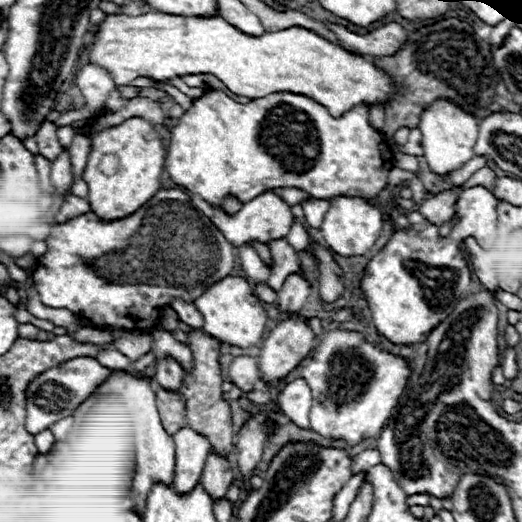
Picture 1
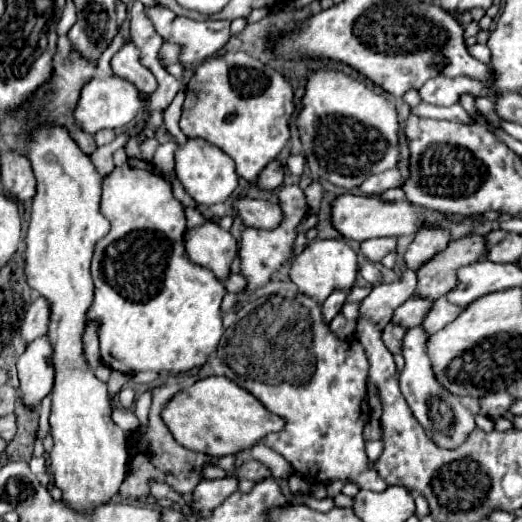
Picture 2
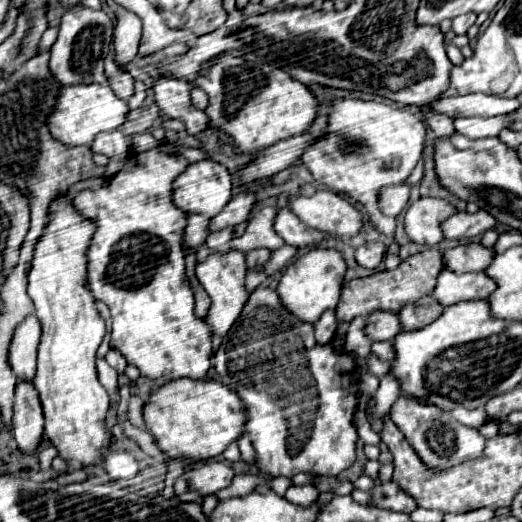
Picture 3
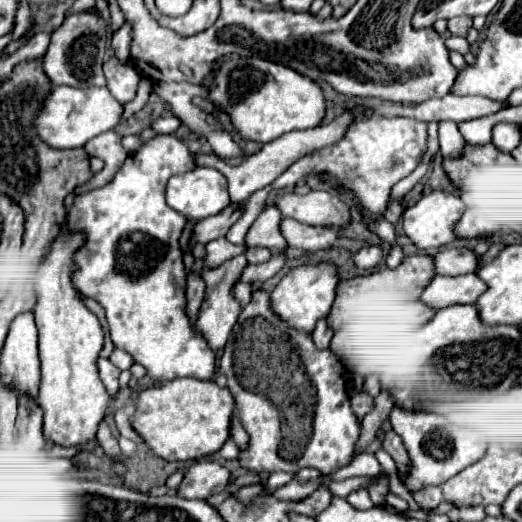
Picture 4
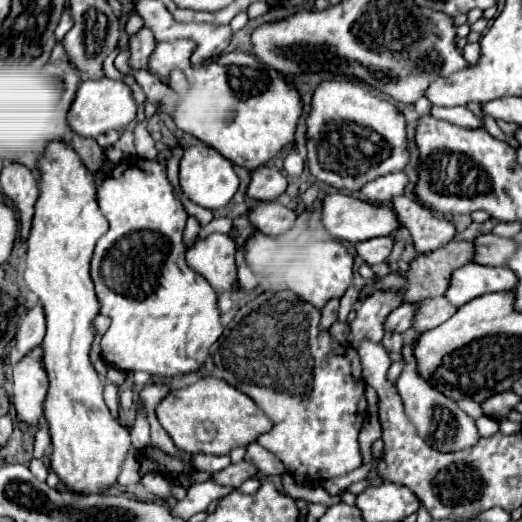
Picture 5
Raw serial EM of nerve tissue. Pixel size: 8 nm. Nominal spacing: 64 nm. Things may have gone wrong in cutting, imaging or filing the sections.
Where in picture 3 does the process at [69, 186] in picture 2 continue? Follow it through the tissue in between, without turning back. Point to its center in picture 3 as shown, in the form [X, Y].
[75, 404]

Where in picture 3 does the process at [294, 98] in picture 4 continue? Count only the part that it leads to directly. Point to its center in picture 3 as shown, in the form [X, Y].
[258, 104]

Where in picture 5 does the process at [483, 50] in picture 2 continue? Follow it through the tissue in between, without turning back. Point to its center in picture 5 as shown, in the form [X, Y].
[472, 52]

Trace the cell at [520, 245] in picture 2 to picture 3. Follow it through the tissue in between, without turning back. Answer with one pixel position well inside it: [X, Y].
[466, 258]

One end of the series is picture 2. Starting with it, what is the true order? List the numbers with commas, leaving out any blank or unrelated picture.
2, 5, 1, 3, 4

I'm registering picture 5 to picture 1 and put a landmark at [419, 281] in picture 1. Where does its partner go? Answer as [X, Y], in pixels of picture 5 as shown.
[243, 103]

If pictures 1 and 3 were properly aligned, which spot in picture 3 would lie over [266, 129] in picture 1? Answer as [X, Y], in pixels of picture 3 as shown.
[132, 288]

